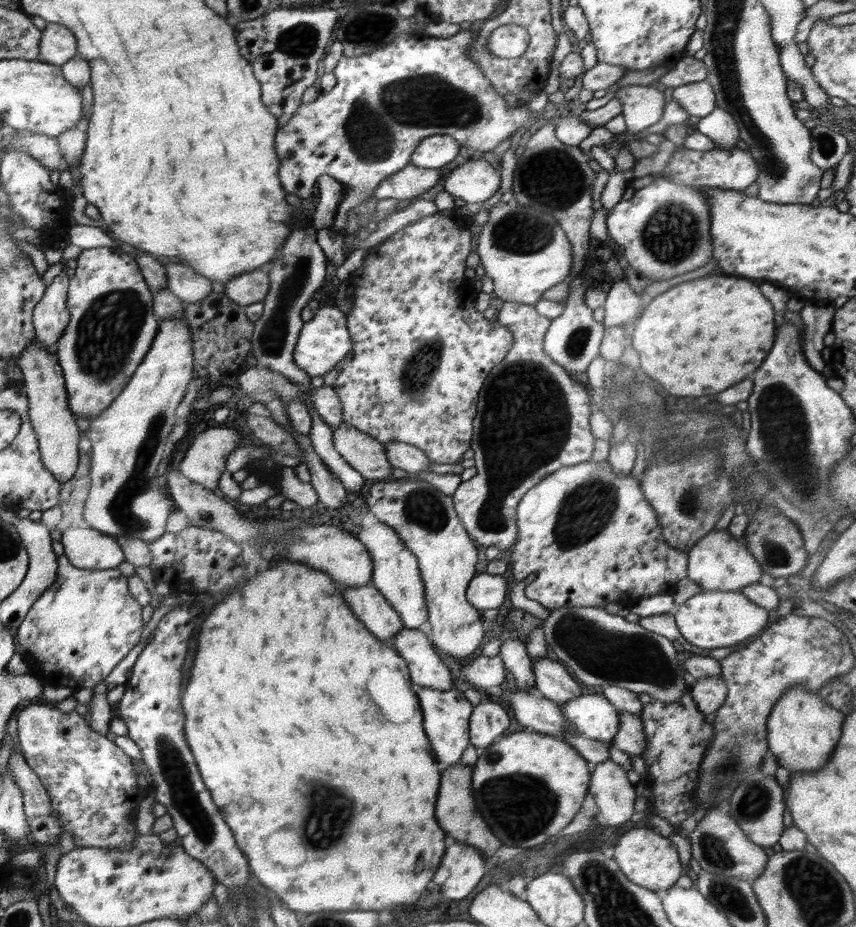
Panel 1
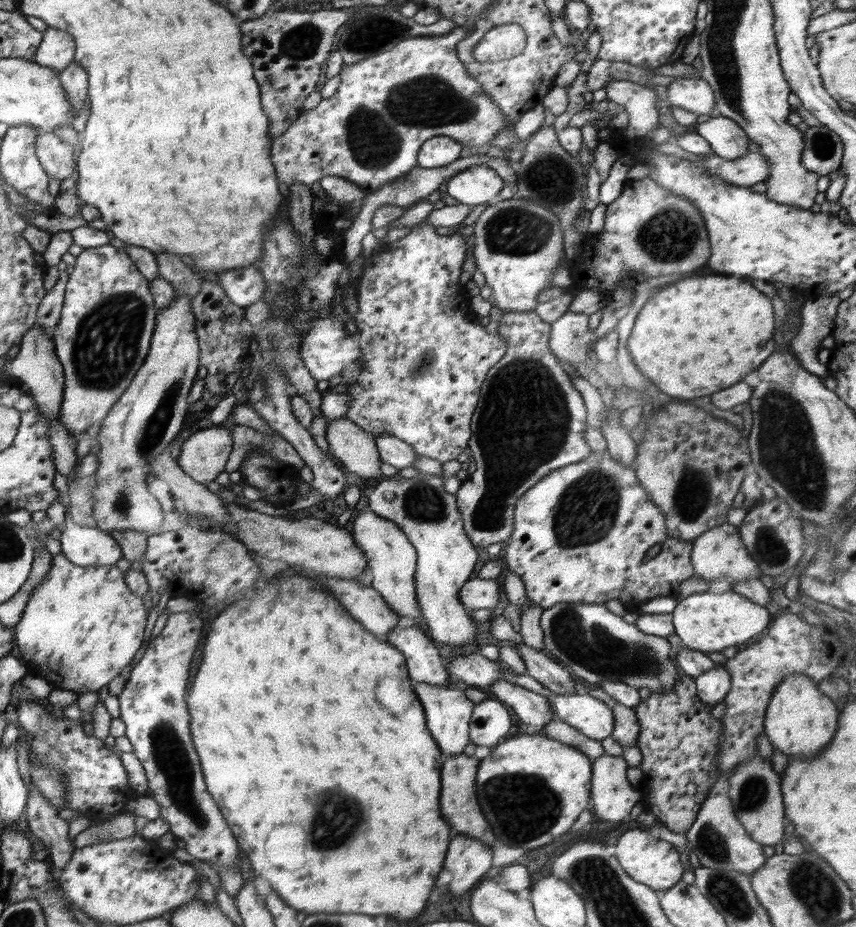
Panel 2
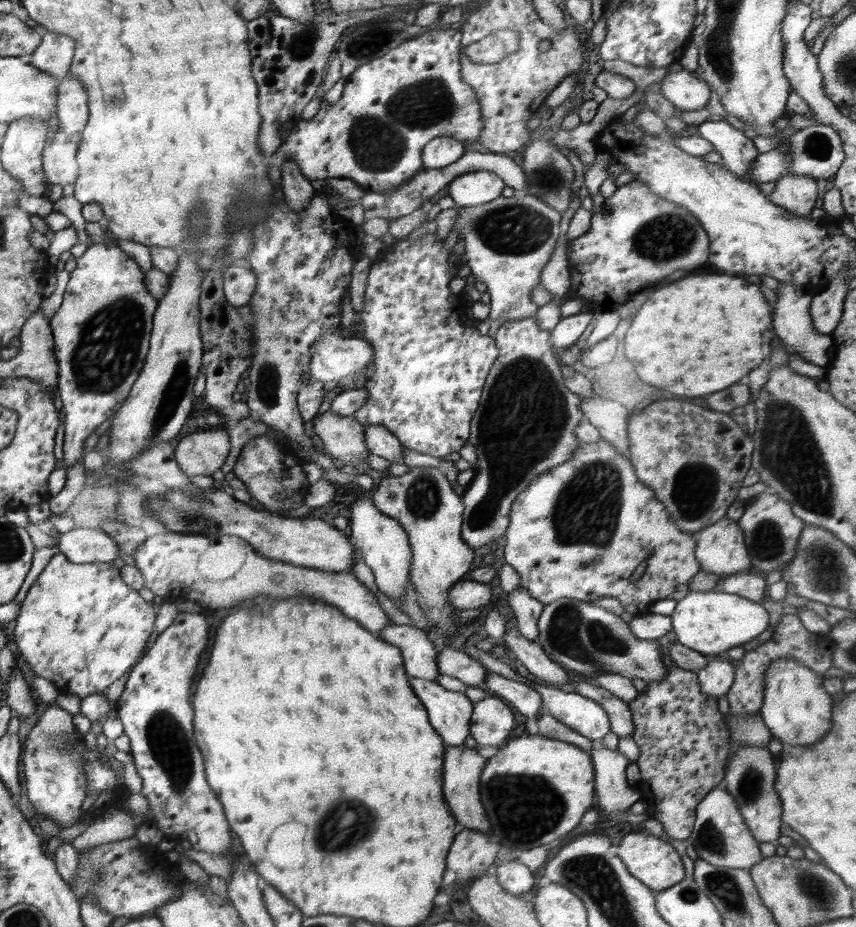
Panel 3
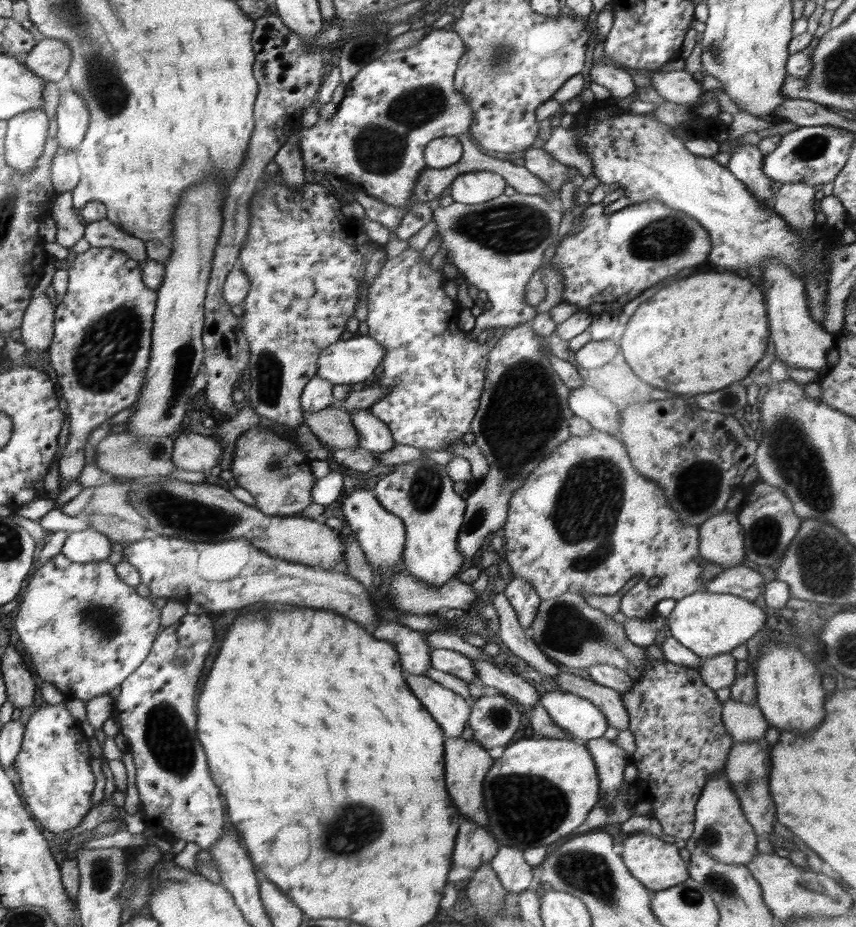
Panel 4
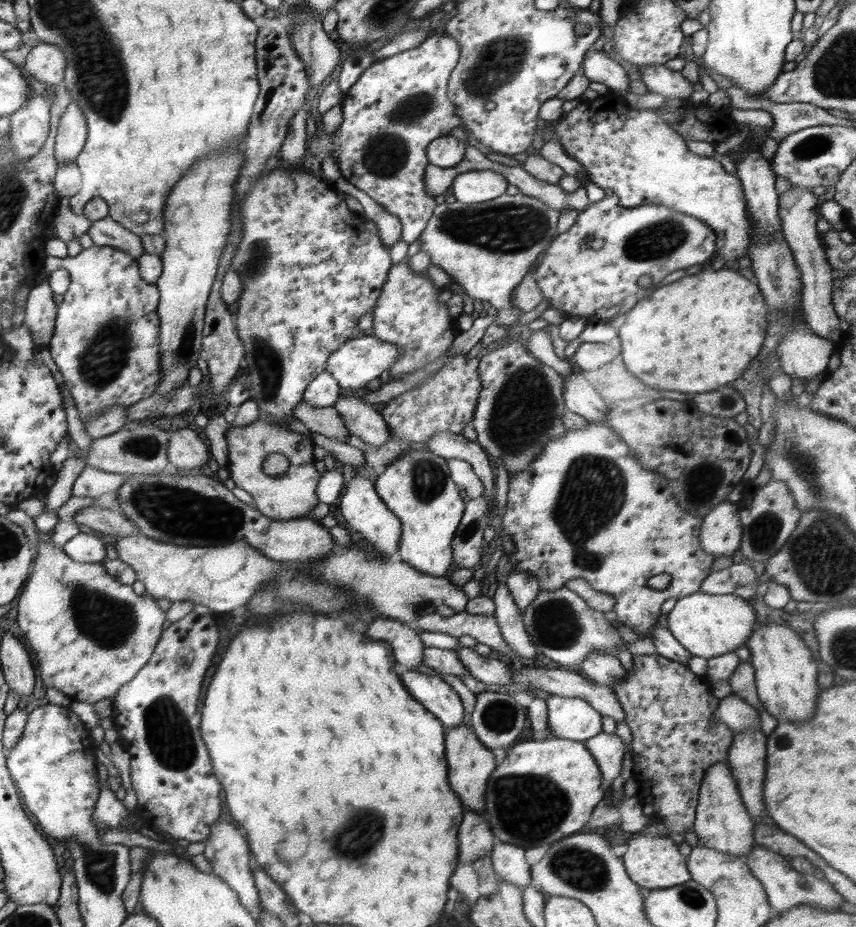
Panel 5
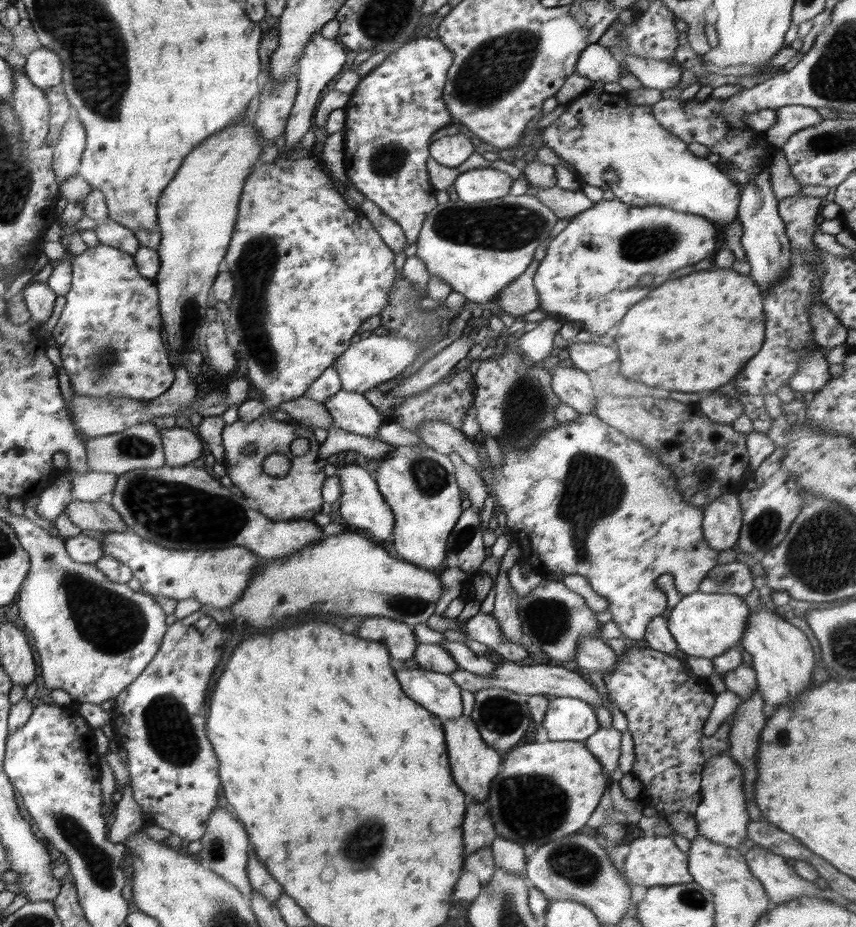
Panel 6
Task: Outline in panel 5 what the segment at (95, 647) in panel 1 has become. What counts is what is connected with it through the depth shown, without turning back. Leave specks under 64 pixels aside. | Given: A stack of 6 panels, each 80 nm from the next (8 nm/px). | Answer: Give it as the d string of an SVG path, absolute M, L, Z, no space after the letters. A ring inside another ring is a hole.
M40 532L27 534L32 547L38 549L37 562L30 573L25 589L17 599L16 620L28 644L36 652L40 678L47 688L56 688L72 701L94 704L103 698L114 697L126 683L133 680L152 656L166 614L157 599L142 592L138 586L122 583L108 573L102 563L76 562L62 548L54 546Z

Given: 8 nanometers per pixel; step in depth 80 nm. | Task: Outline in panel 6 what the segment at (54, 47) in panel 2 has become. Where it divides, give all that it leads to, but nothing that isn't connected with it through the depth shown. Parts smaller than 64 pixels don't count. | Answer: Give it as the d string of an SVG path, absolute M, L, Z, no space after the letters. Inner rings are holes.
M45 46L30 53L24 65L30 82L43 91L61 82L62 69L60 57Z

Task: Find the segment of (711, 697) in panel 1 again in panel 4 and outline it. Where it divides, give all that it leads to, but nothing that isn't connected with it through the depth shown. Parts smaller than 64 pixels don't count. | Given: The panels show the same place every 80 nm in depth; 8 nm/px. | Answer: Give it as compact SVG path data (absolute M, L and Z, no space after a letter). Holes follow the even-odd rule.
M731 653L704 658L699 669L703 682L713 691L730 687L736 679L736 661Z

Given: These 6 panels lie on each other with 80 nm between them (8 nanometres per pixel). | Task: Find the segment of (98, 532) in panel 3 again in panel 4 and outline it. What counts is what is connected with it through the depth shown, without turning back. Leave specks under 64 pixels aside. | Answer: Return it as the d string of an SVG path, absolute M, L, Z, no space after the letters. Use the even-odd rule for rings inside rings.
M92 528L69 533L61 549L72 562L79 563L106 561L111 552L111 539Z

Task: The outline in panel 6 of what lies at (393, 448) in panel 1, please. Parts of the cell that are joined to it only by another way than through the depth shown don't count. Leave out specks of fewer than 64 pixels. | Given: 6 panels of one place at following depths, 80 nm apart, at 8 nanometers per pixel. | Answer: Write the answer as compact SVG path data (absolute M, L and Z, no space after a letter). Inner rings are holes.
M340 390L332 398L328 398L328 402L324 402L324 407L328 409L338 428L368 438L377 438L378 427L386 421L364 395L359 393Z

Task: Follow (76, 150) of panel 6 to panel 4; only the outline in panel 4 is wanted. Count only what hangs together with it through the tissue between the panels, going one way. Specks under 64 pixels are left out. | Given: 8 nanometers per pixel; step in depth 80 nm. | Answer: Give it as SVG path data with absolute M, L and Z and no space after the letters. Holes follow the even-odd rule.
M76 90L61 93L54 128L59 148L78 149L89 125L89 112Z

